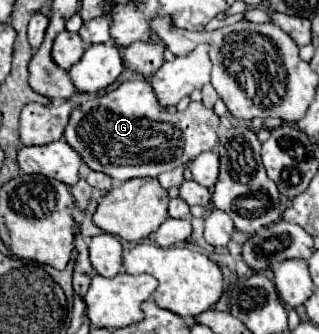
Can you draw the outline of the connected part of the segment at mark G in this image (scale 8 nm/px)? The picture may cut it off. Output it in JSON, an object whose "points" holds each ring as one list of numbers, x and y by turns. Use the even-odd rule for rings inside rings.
{"points":[[136,77,132,81,124,81,116,91,84,101,80,107,72,111,72,119,66,125,66,141,82,155,84,163,92,171,102,171,116,181,128,181,134,177,158,177,164,171,170,171,178,165,194,161,200,153,212,151,218,143,216,129,220,125,220,117,214,107,206,107,202,101,190,101,184,111,166,111,158,103,158,97,146,77]]}

